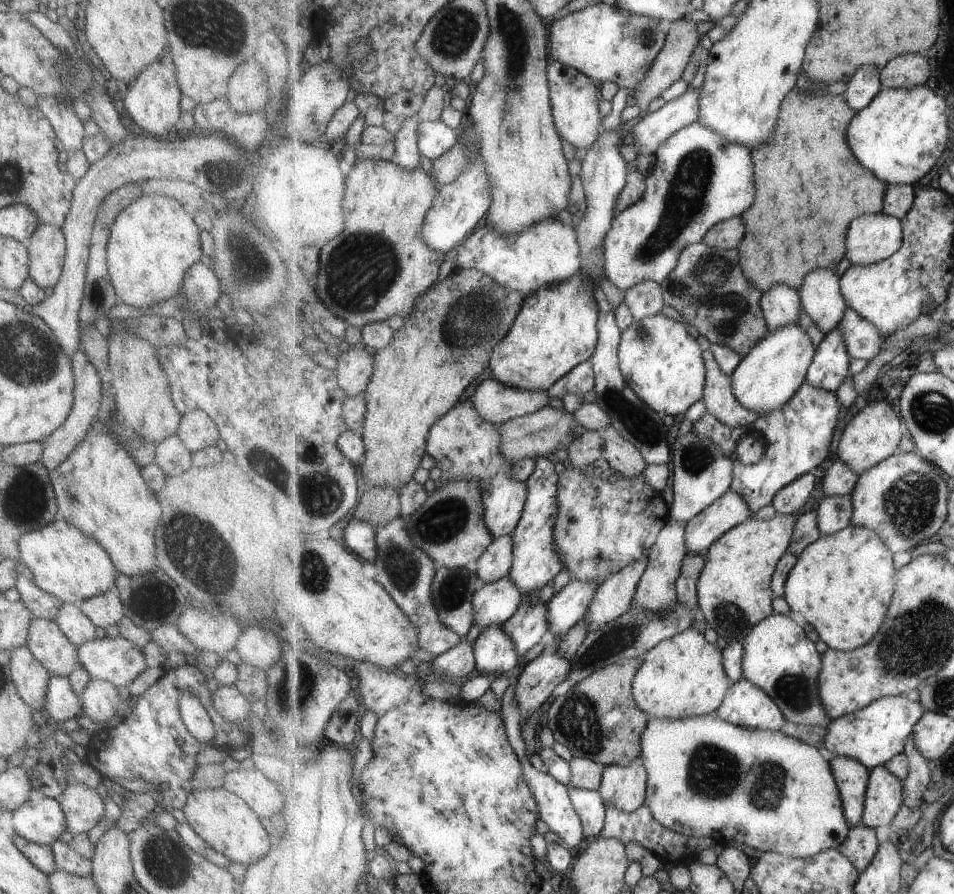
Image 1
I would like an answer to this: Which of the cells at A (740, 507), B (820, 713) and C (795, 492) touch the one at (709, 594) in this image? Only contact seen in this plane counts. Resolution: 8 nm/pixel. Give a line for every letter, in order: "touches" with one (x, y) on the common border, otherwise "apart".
A: touches (726, 532)
B: touches (754, 627)
C: touches (783, 514)

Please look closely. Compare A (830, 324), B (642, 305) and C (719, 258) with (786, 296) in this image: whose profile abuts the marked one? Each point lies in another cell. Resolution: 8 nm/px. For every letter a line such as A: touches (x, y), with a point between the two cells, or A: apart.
A: touches (800, 298)
B: apart
C: touches (763, 312)

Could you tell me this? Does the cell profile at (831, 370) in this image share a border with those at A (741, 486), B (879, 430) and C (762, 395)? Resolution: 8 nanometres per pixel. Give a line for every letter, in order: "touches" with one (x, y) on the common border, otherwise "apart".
A: touches (820, 387)
B: apart
C: touches (810, 365)

